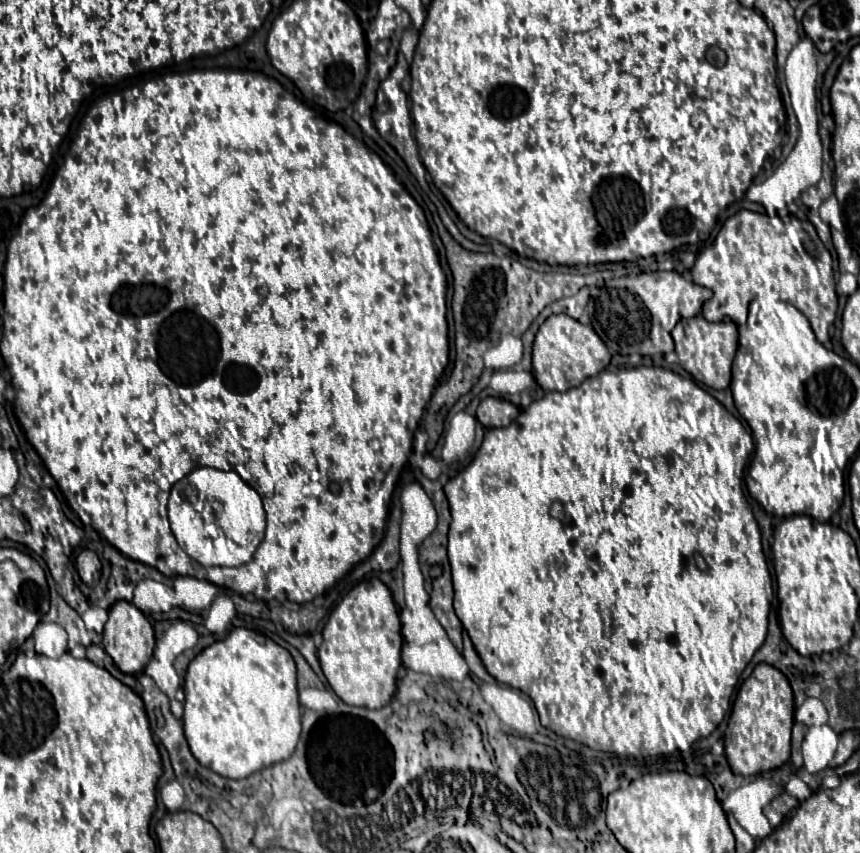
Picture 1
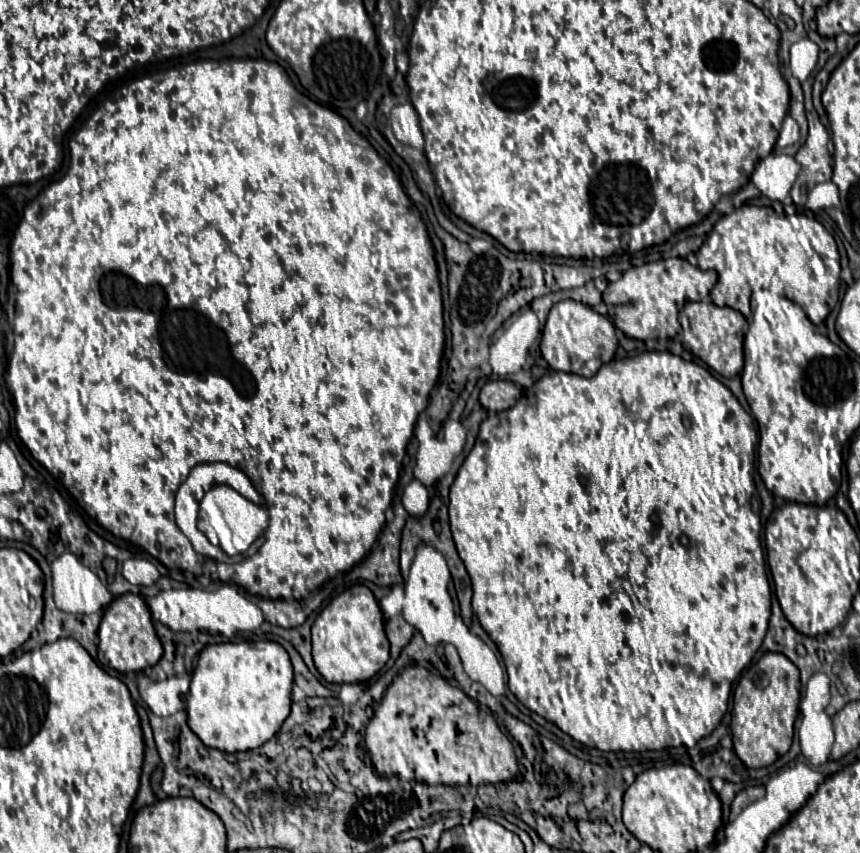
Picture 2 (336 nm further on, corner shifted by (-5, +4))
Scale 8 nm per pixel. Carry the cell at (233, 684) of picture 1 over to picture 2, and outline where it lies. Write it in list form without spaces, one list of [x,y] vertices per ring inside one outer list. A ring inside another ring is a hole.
[[[268,640],[260,642],[226,642],[226,644],[210,644],[200,652],[196,670],[192,674],[186,712],[188,726],[192,732],[210,748],[218,748],[222,752],[246,752],[268,742],[282,726],[282,722],[290,714],[290,692],[292,692],[292,664],[288,652]]]

